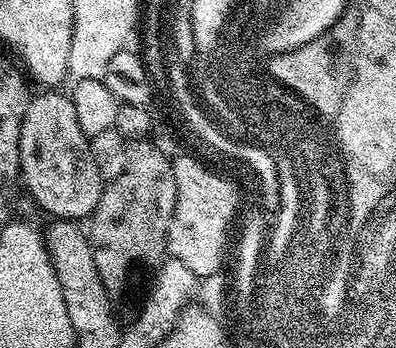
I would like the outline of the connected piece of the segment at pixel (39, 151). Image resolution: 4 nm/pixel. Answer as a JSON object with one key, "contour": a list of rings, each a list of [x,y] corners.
{"contour":[[[45,90],[42,96],[34,95],[27,106],[27,114],[23,114],[23,126],[19,134],[19,154],[21,166],[20,179],[25,179],[31,195],[37,204],[53,220],[84,221],[93,215],[96,204],[100,200],[103,181],[99,169],[95,166],[95,158],[91,158],[89,149],[90,137],[86,136],[79,126],[79,114],[75,114],[75,106],[68,95],[61,90]]]}

